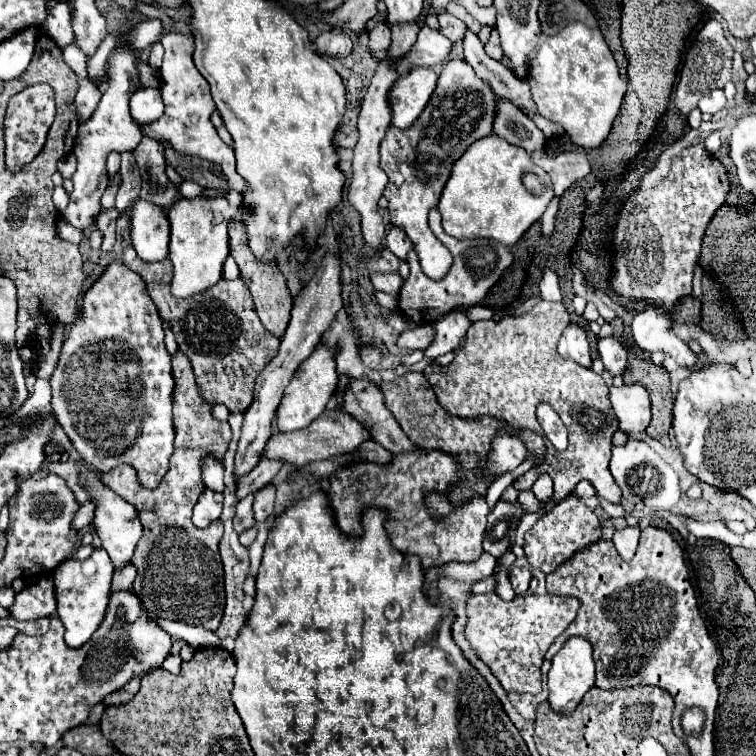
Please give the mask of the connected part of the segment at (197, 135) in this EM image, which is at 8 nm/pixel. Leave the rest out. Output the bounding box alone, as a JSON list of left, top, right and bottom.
[140,32,246,198]

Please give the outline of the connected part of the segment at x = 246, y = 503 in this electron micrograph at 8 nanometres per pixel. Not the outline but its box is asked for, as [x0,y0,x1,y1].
[234,494,256,532]

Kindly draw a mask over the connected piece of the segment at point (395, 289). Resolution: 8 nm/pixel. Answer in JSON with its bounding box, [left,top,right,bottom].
[370,272,402,298]

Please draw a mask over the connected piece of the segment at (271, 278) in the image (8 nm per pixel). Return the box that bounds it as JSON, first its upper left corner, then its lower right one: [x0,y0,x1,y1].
[228,226,292,338]

